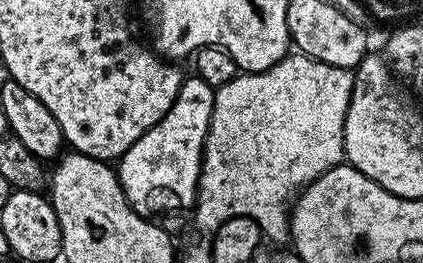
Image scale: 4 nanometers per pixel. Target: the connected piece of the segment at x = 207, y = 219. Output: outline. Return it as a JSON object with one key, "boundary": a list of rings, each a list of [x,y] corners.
{"boundary":[[[288,54],[268,70],[239,74],[232,82],[217,88],[206,146],[202,149],[198,198],[192,209],[195,226],[214,234],[224,222],[246,216],[258,224],[267,241],[285,241],[290,234],[288,209],[292,201],[317,176],[343,163],[344,118],[353,89],[351,69],[328,66],[301,54]]]}

